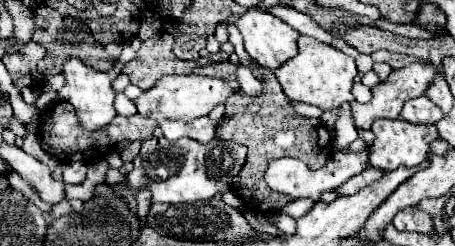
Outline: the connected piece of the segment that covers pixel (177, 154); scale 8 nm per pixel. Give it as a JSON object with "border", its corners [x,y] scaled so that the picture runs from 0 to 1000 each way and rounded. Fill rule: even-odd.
{"border":[[[413,557],[391,573],[369,565],[325,565],[312,581],[308,630],[295,646],[295,695],[281,703],[281,768],[330,768],[338,825],[426,825],[444,809],[466,809],[475,785],[505,768],[510,728],[527,703],[541,663],[541,598],[514,573],[466,565],[462,581],[435,581]],[[338,679],[360,679],[356,728],[334,728],[330,695]]]}

